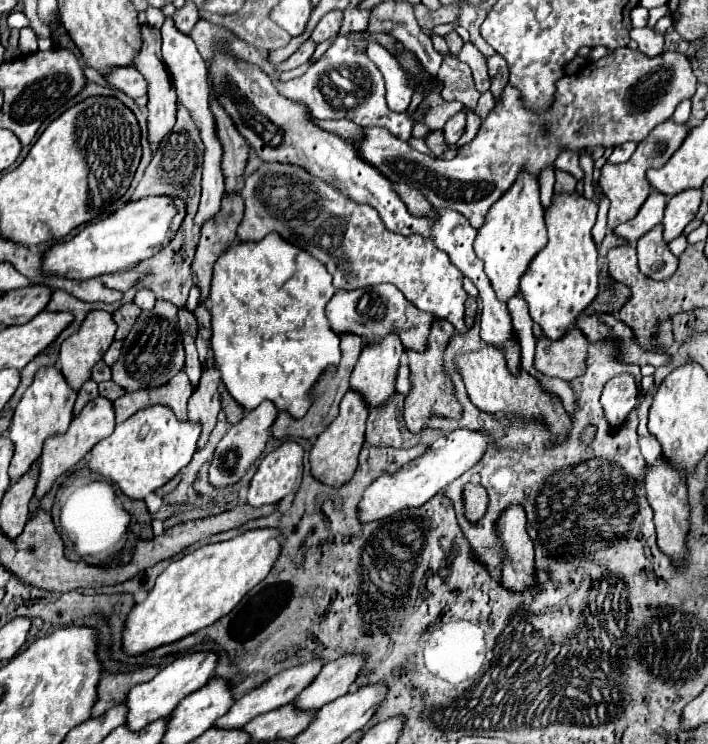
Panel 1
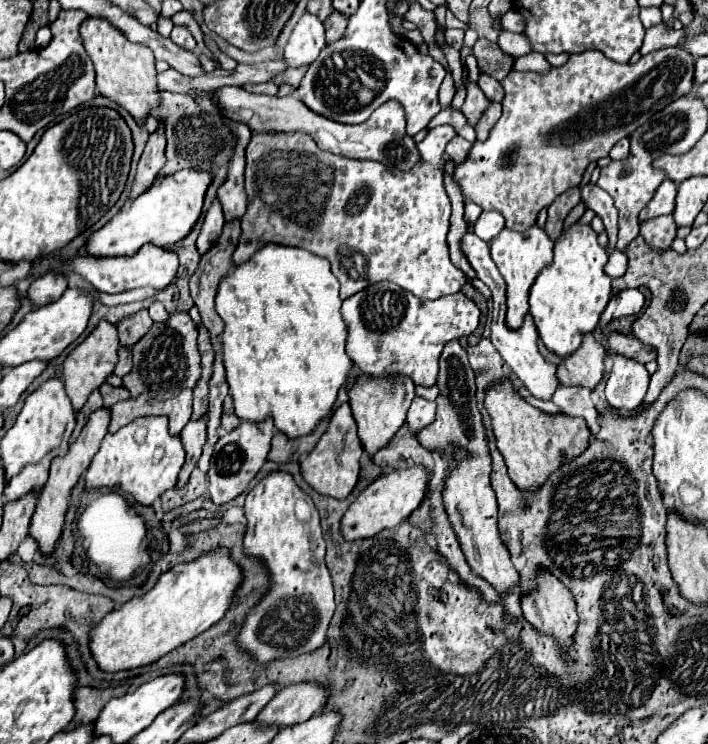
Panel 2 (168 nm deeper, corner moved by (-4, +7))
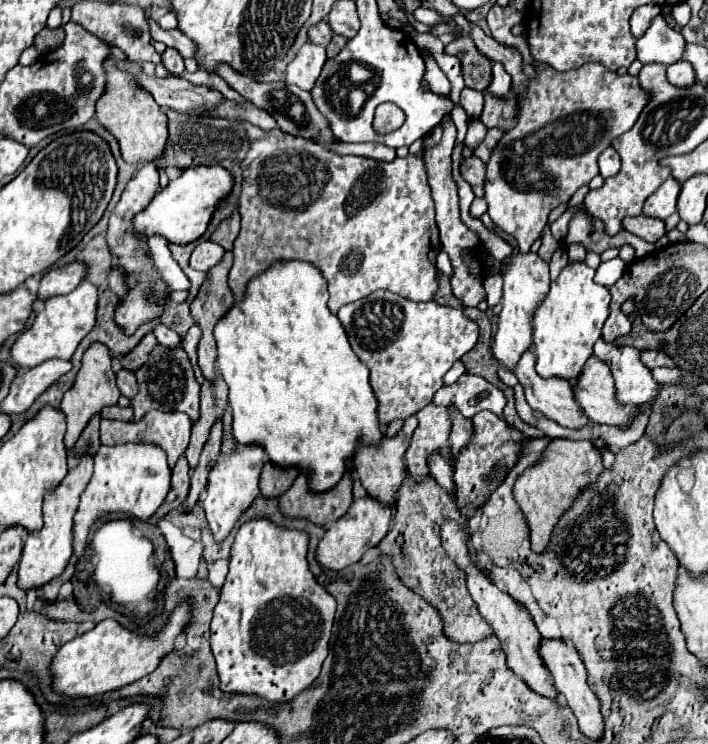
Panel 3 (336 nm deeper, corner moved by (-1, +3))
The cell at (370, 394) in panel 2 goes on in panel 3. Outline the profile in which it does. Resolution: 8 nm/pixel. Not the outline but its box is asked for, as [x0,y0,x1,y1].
[353,416,418,503]

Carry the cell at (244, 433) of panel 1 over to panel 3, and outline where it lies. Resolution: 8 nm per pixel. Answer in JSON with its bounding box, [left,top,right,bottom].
[201,443,267,541]

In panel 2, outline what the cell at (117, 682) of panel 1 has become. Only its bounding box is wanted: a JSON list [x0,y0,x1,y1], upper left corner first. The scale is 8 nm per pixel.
[70,685,126,727]

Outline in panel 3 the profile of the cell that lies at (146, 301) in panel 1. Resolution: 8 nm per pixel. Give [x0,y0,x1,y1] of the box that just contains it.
[153,323,179,347]

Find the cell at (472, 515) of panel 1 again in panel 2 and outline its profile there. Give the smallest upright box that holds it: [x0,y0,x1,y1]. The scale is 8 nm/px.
[418,341,520,605]

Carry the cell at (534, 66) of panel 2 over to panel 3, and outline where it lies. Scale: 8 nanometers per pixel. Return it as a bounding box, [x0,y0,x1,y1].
[489,63,511,97]

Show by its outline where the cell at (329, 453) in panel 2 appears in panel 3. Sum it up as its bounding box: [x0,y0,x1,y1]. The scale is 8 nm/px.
[279,471,353,525]

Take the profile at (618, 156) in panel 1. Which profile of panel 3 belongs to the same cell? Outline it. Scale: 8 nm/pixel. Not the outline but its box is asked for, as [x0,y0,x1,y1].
[599,147,621,177]

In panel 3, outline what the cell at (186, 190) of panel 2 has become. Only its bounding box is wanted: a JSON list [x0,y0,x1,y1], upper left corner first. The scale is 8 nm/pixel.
[131,167,233,245]

